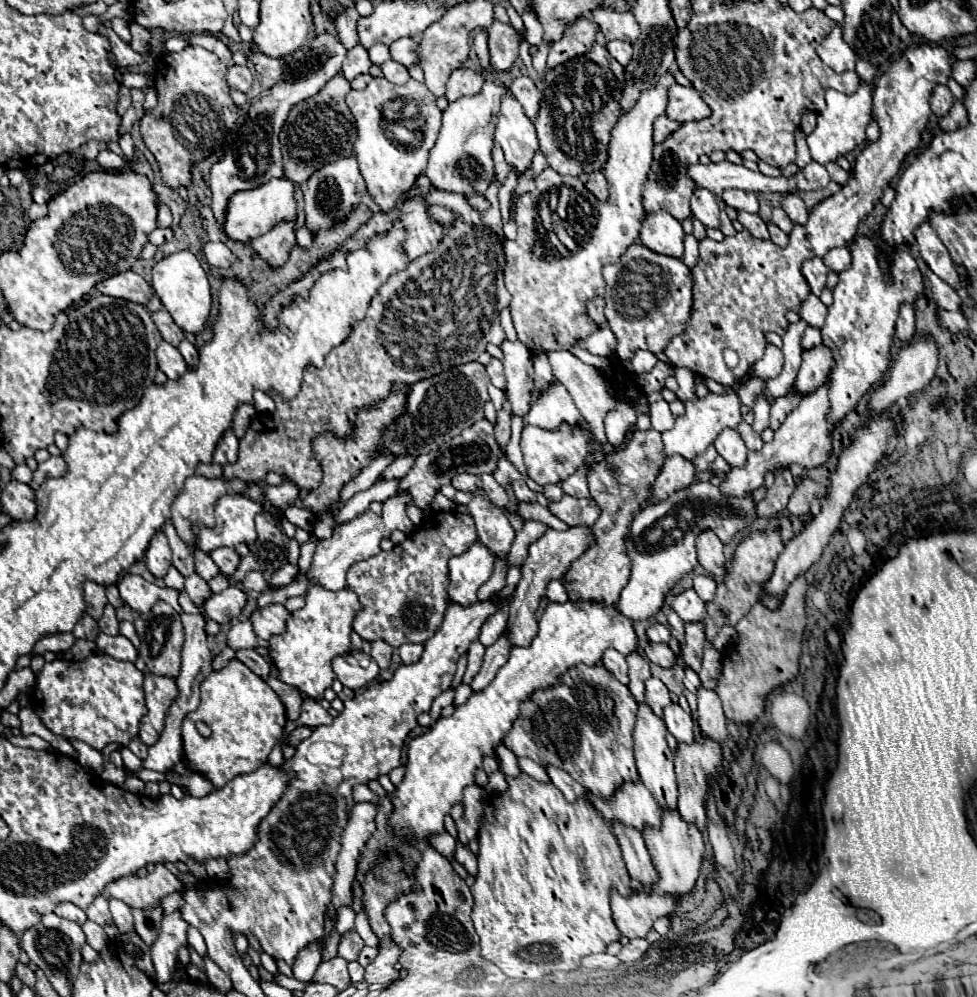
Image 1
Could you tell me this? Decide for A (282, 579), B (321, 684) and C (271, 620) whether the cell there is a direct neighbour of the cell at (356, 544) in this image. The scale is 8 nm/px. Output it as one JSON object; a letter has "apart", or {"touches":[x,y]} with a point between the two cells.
{"A":{"touches":[283,586]},"B":{"touches":[325,588]},"C":{"touches":[269,604]}}

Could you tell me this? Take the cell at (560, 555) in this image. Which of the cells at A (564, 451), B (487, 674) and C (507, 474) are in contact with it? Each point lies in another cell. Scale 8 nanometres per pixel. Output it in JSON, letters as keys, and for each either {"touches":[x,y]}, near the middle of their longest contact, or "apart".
{"A":"apart","B":{"touches":[509,638]},"C":"apart"}

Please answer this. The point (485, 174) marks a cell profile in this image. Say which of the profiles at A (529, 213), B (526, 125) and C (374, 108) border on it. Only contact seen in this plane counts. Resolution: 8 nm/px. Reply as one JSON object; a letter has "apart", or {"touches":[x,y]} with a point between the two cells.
{"A":"apart","B":{"touches":[497,118]},"C":{"touches":[434,143]}}

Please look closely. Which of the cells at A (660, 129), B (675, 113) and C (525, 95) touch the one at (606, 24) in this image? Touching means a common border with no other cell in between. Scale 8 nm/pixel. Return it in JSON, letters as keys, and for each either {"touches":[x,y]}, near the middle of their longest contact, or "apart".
{"A":"apart","B":"apart","C":"apart"}

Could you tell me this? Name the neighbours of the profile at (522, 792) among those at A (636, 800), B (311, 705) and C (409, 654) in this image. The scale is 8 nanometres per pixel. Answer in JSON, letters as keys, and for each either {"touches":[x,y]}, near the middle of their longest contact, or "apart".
{"A":{"touches":[598,811]},"B":"apart","C":"apart"}

